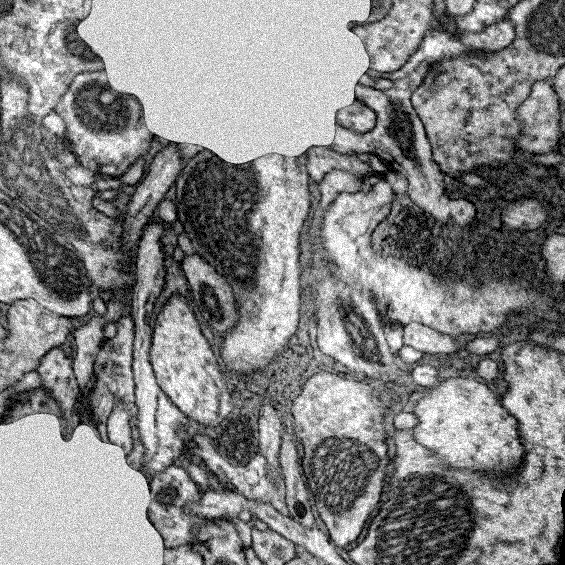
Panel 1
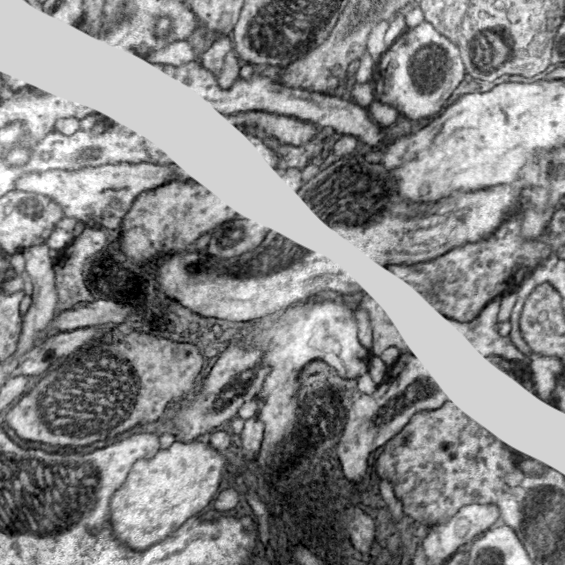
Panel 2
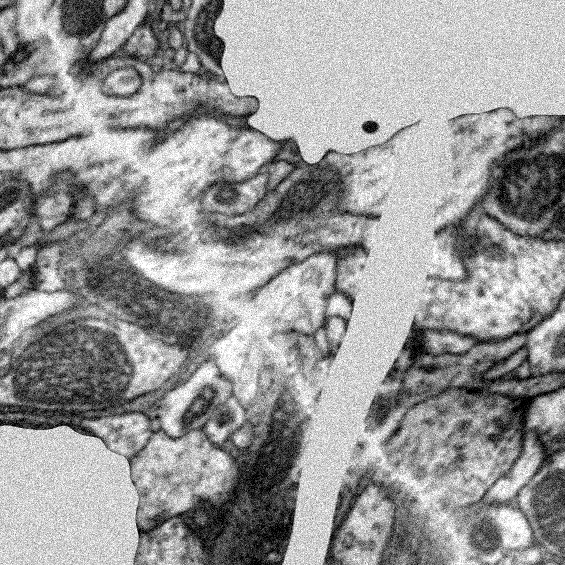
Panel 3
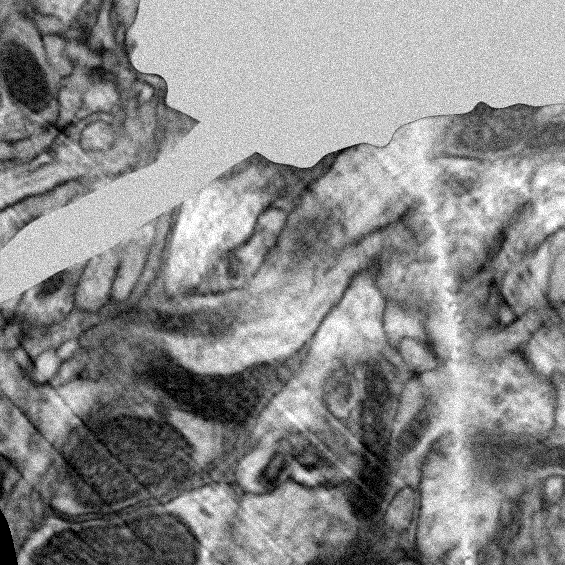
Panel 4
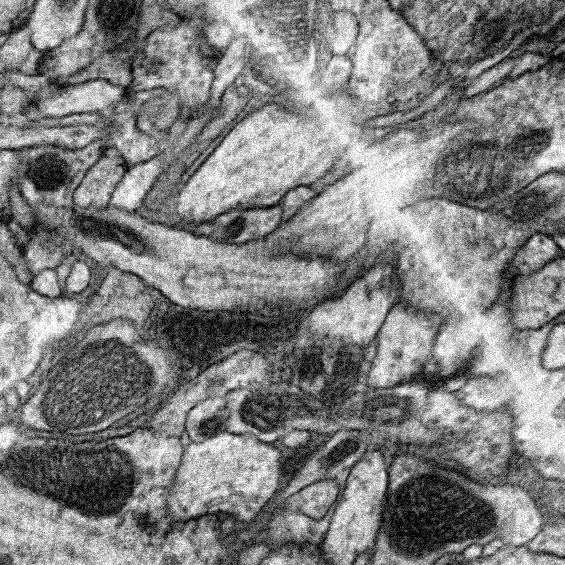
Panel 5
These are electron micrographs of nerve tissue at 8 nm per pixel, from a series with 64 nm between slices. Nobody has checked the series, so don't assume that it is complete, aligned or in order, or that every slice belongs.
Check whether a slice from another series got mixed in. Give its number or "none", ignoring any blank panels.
none

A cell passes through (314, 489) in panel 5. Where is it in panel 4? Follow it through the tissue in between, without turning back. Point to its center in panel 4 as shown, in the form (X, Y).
(400, 516)

